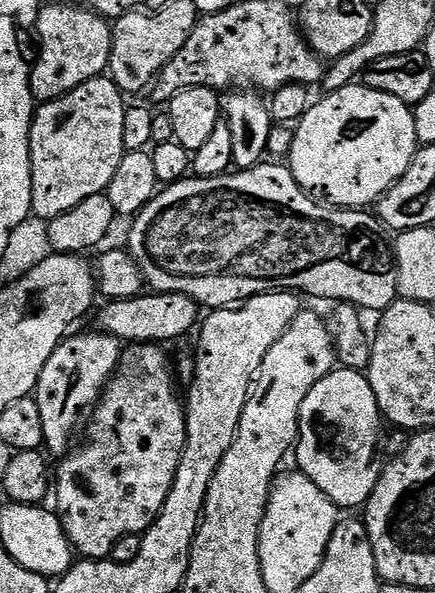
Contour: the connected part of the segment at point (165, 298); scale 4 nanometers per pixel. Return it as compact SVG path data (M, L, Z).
M146 292L140 297L109 301L101 313L100 332L110 333L123 343L166 343L177 341L184 333L192 334L198 328L199 306L195 299L182 293Z

